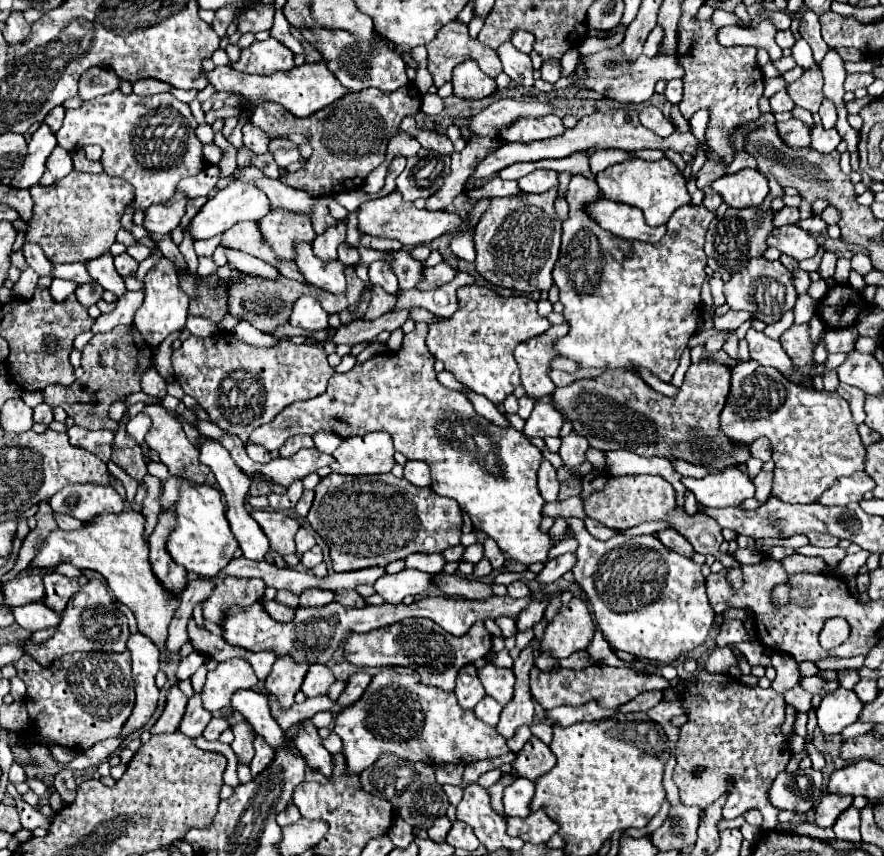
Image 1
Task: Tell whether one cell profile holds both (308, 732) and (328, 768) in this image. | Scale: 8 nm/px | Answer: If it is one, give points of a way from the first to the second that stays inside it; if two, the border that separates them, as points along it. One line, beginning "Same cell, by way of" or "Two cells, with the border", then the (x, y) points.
Same cell, by way of (315, 749)

